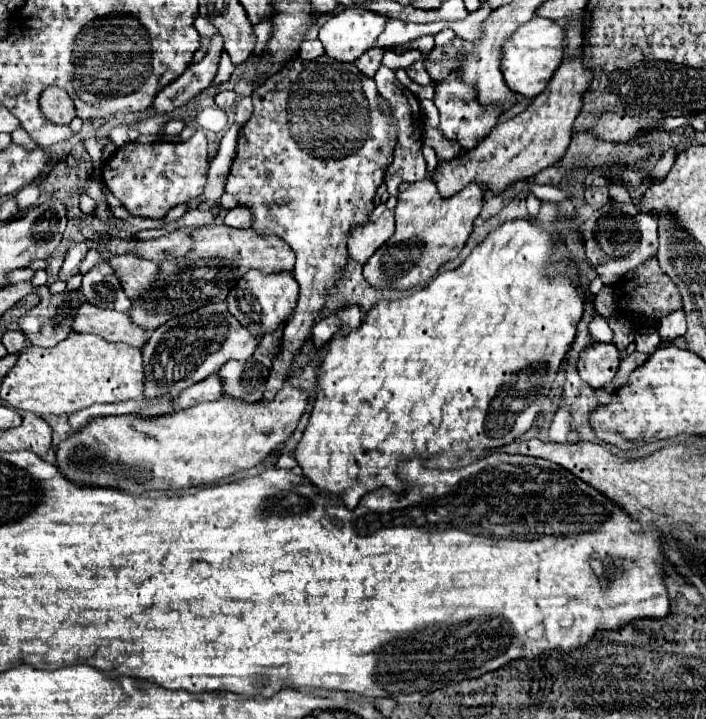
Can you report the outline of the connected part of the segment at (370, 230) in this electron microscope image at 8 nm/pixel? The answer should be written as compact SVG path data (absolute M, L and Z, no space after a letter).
M386 209L378 221L368 223L362 229L354 229L354 233L348 241L350 243L350 257L356 263L364 263L392 235L394 235L394 211Z

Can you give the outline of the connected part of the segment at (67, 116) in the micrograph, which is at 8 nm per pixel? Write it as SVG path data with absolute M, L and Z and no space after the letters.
M46 87L40 95L40 111L54 125L70 125L76 117L74 101L60 87Z

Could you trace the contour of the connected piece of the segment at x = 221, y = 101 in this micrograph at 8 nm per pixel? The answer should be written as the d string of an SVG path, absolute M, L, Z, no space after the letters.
M220 91L220 93L216 95L216 105L218 105L220 109L232 107L234 101L236 101L236 93L234 93L234 91Z

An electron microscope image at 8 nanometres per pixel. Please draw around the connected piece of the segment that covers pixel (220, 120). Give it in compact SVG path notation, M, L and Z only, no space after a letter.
M218 107L200 111L200 115L194 121L198 121L200 127L204 127L208 131L214 131L214 133L220 133L226 127L226 115Z

